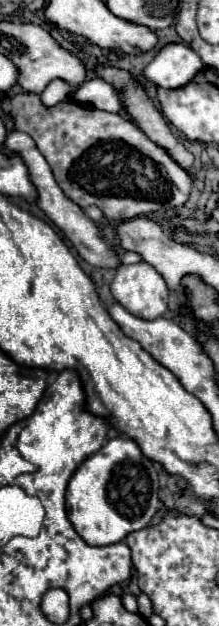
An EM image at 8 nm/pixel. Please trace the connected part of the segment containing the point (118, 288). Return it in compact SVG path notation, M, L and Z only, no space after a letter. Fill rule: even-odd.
M139 261L135 265L117 267L111 295L129 313L141 319L157 319L167 311L169 289L149 263Z

